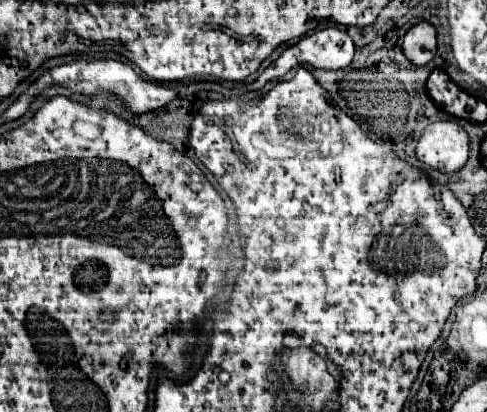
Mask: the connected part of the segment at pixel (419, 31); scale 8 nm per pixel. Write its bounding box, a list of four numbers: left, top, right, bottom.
[403,21,437,65]

